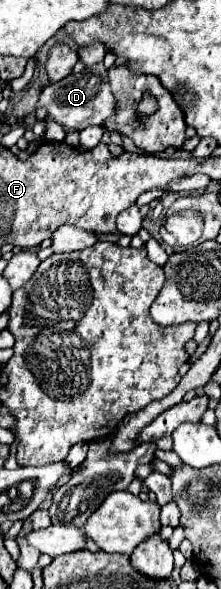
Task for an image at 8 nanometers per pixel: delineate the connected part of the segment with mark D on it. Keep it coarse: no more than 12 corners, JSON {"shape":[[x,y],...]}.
{"shape":[[103,63],[47,85],[35,109],[69,131],[115,111]]}

